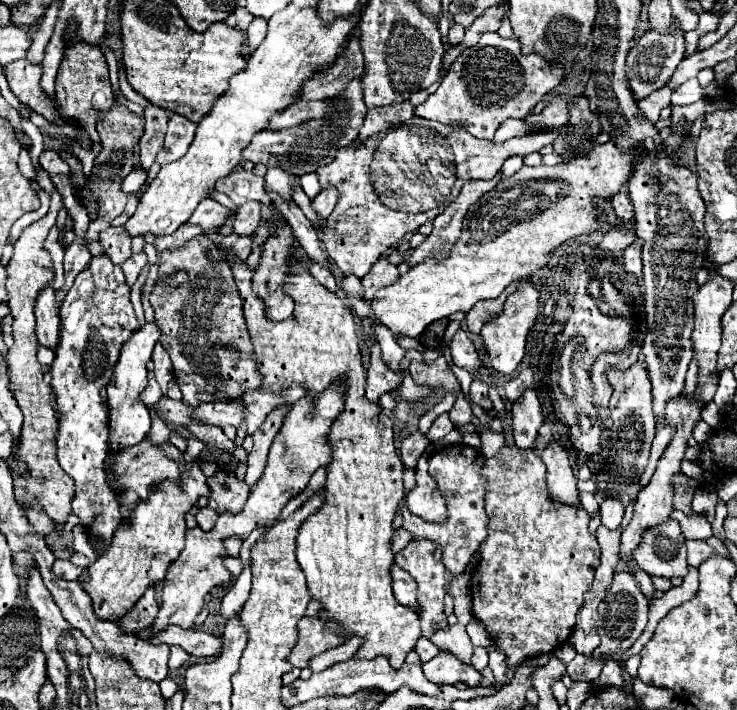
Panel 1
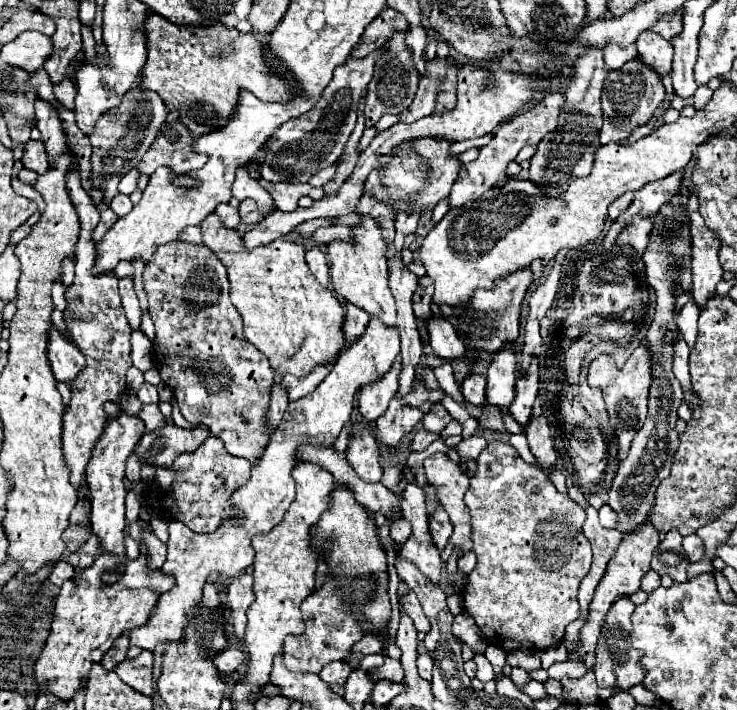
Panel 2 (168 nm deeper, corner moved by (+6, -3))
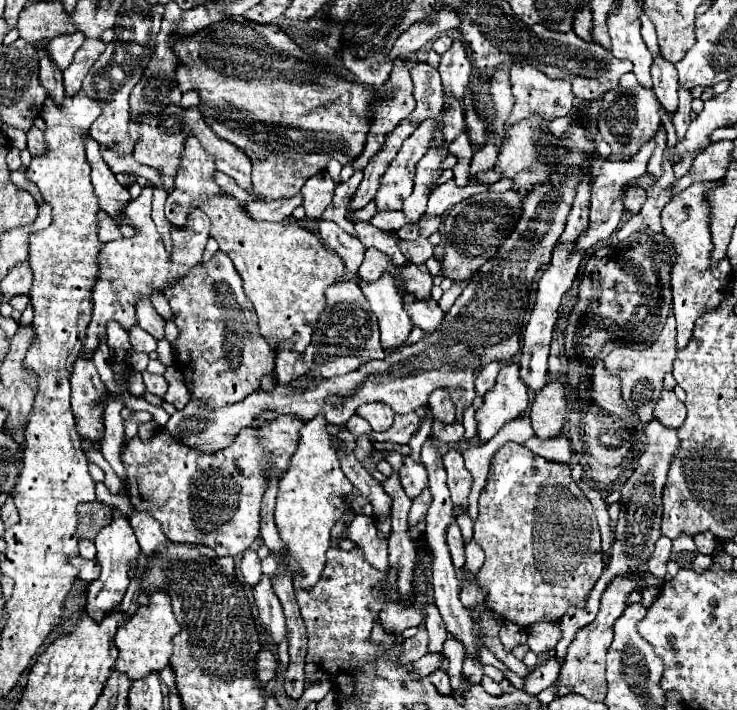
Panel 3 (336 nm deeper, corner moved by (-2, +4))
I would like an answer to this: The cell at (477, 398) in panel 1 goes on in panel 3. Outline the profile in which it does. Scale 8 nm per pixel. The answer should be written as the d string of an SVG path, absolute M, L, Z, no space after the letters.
M490 362L476 378L476 394L478 396L484 396L496 382L496 376L498 376L498 370L500 370L500 364L498 362Z

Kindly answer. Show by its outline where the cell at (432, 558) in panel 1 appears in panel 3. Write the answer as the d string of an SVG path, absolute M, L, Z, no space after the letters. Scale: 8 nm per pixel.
M404 458L404 466L400 468L400 480L404 486L404 492L408 494L408 498L416 498L420 496L420 492L426 488L428 484L428 476L424 472L424 466L420 462L414 462L412 458Z

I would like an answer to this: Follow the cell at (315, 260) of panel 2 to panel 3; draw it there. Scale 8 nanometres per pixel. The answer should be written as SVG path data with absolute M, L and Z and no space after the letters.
M326 220L320 222L318 234L320 234L322 244L324 244L328 250L336 252L336 254L344 260L348 272L356 274L358 266L362 264L364 250L366 250L366 248L362 246L362 242L360 242L358 238L346 234L336 222L326 222Z

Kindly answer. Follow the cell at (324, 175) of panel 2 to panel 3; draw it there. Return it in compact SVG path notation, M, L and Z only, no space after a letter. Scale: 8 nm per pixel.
M326 170L306 180L306 186L302 188L302 196L304 196L302 206L306 208L306 216L312 216L312 220L318 220L322 216L322 210L332 202L334 186L336 184Z

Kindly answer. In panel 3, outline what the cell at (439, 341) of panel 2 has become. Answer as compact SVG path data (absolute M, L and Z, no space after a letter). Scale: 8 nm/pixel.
M414 300L412 304L406 304L404 308L410 314L414 326L422 328L428 334L438 330L440 324L444 322L444 316L446 316L436 300Z

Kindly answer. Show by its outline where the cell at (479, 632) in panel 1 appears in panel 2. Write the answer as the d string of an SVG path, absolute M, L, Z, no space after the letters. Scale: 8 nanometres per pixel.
M474 655L474 663L478 665L478 673L476 673L476 677L478 677L482 683L494 679L492 665L490 665L490 661L488 661L484 655Z

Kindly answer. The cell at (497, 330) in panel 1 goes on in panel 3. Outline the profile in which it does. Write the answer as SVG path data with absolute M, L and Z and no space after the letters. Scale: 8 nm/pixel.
M502 366L496 384L486 392L482 410L476 412L478 438L488 442L506 422L514 420L528 406L528 388L520 380L518 366Z

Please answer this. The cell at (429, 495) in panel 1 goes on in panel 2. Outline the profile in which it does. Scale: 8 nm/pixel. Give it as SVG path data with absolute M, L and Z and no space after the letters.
M438 507L436 513L430 517L430 531L432 531L432 539L434 539L436 547L440 551L444 551L444 547L448 545L448 539L452 535L452 523L442 507Z

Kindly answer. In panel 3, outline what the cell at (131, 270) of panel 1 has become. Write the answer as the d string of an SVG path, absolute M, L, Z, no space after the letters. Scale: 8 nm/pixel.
M140 296L136 302L136 322L154 338L164 336L164 318L156 312L152 302L146 296Z

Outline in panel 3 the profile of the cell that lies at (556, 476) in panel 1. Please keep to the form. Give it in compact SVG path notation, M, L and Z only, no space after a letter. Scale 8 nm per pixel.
M548 382L542 388L542 392L536 394L536 400L530 410L530 418L536 438L552 440L560 436L566 418L566 398L562 384Z

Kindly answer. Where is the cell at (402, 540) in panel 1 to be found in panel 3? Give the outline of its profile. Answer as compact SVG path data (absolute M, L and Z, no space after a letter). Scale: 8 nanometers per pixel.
M428 488L412 502L412 508L408 512L408 528L416 528L424 516L426 516L426 510L428 510L428 504L432 502L432 496L428 496Z

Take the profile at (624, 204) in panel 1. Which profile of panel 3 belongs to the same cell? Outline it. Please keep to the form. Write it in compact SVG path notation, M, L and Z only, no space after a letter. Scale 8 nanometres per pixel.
M638 186L628 188L628 190L624 192L624 196L622 196L624 208L626 208L626 210L630 210L632 214L640 212L640 208L642 208L642 202L644 202L644 200L646 200L646 190L644 190L644 188L638 188Z

